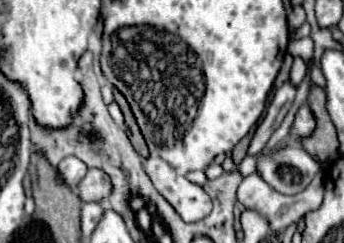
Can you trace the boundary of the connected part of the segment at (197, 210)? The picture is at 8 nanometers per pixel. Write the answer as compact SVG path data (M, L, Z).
M159 156L145 160L145 172L149 174L157 192L185 222L197 222L211 212L211 198L203 186L193 184L185 176L177 174L177 170Z

